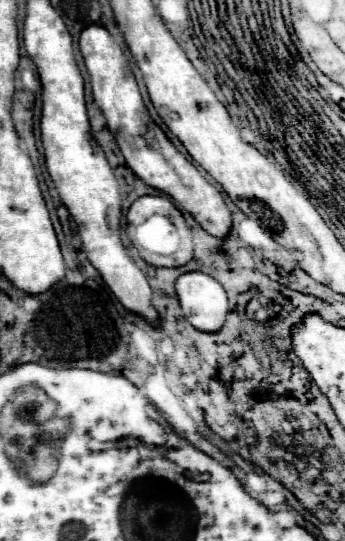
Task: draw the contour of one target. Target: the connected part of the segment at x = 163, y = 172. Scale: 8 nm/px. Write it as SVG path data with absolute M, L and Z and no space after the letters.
M90 24L80 32L80 52L84 58L84 64L90 72L92 92L98 108L108 124L108 130L116 136L116 142L120 146L120 152L128 164L128 168L148 186L166 192L172 196L186 212L194 216L194 220L212 236L224 238L230 234L232 226L232 214L228 206L222 200L222 194L174 148L172 156L166 158L162 152L150 148L150 144L144 138L146 124L142 118L148 116L148 110L142 102L138 84L134 80L134 74L128 66L128 60L124 58L122 48L116 44L116 40L110 36L110 32L100 24Z

